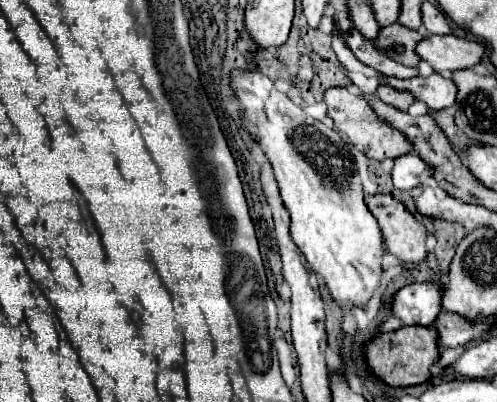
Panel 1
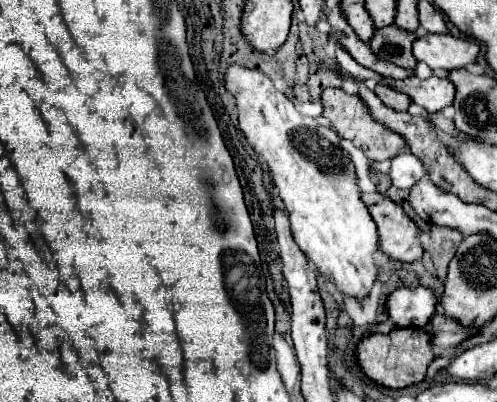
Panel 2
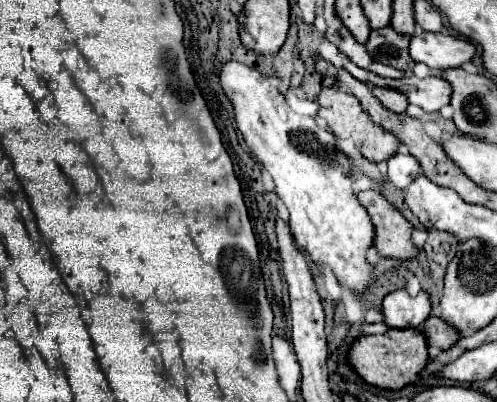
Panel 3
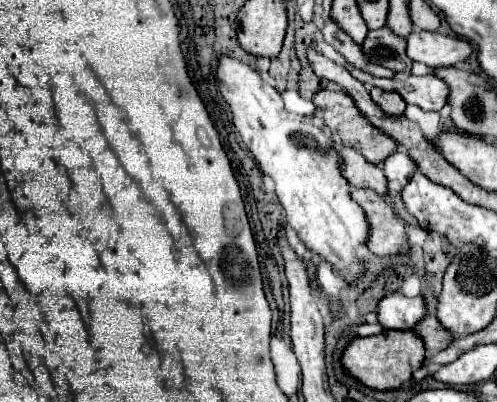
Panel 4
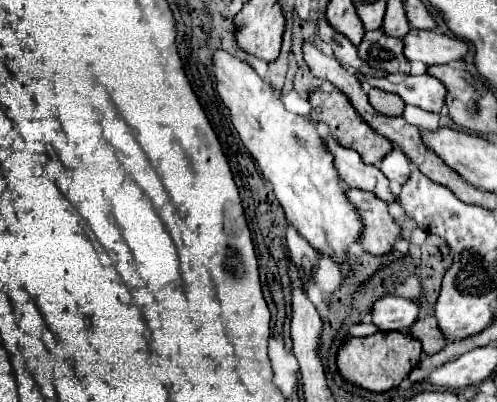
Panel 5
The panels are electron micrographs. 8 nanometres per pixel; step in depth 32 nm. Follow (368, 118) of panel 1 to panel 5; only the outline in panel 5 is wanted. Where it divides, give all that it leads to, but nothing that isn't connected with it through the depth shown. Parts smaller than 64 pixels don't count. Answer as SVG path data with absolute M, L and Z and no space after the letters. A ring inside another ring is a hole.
M314 90L314 92L308 94L308 100L312 104L310 118L312 120L318 120L318 122L324 122L328 126L332 138L338 144L342 144L344 148L356 150L366 164L378 164L382 160L382 156L392 150L392 144L384 136L376 136L376 132L372 132L372 128L368 128L368 124L364 120L360 120L360 116L348 104L348 98L342 92L338 92L338 90L332 90L332 92Z

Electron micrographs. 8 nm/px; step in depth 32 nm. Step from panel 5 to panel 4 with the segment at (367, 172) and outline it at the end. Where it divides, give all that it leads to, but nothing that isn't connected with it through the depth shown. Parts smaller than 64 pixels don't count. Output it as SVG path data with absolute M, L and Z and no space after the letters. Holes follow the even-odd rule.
M334 144L332 148L340 156L340 172L352 186L364 186L374 190L378 196L388 198L388 180L378 166L368 164L356 150L344 148L342 144Z

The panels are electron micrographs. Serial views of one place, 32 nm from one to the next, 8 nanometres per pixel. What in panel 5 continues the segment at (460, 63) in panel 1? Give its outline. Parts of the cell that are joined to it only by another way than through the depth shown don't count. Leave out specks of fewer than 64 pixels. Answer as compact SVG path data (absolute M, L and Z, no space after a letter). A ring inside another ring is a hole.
M410 30L402 42L404 56L408 60L418 60L428 66L448 64L450 60L458 60L468 52L466 42L446 34L436 34L434 30Z

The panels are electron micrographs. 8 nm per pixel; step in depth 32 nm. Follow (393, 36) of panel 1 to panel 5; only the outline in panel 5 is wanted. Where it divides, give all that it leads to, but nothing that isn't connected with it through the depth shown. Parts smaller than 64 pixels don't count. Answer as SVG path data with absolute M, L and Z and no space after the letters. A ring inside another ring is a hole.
M380 30L364 34L358 56L374 70L384 70L388 76L410 72L410 62L402 54L402 40L384 36Z

